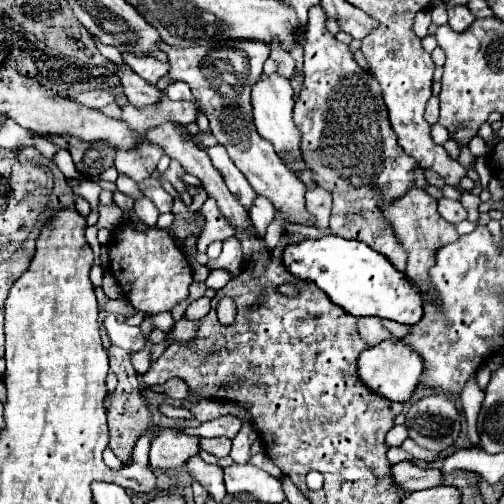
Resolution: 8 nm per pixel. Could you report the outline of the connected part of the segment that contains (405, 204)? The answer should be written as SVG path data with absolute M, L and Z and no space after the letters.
M412 187L402 199L384 205L382 211L388 217L388 221L392 223L392 227L396 229L396 237L402 243L402 247L408 253L408 267L406 273L408 277L412 277L412 281L420 287L420 289L432 289L432 285L428 285L428 269L432 267L432 261L436 261L436 249L440 249L440 245L448 245L452 241L458 241L458 231L440 217L438 213L438 201L434 197L430 197L426 191Z

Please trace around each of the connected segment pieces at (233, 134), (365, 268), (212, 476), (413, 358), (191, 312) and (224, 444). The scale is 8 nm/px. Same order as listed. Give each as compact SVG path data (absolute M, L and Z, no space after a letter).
M160 39L160 47L168 55L168 63L170 63L168 77L190 85L196 101L200 103L202 111L210 121L212 135L218 139L220 145L226 147L234 165L246 175L246 179L250 181L250 185L258 195L266 197L276 211L284 213L282 219L274 219L268 225L264 235L266 247L272 249L272 245L278 243L278 239L284 235L286 223L314 225L316 219L306 211L304 205L304 193L308 187L292 171L288 171L288 167L274 151L272 143L256 133L254 119L252 119L250 89L256 83L256 79L262 75L262 65L270 55L270 47L260 41L224 41L222 47L206 45L206 47L176 49L164 43L162 39Z
M324 235L316 241L306 239L298 245L288 245L284 251L284 265L296 277L314 281L336 305L354 317L380 317L402 325L416 325L424 315L420 289L400 273L388 257L360 241L348 241L336 235Z
M194 455L186 461L186 469L194 481L198 481L214 499L220 503L226 495L224 481L222 481L222 467L220 465L208 465L200 459L200 455Z
M384 341L376 347L368 347L358 357L358 373L364 385L390 401L400 401L400 403L410 401L412 393L420 383L422 371L424 371L424 361L420 361L420 355L402 341Z
M202 297L202 299L194 301L194 303L190 303L190 307L186 309L184 317L186 319L202 319L208 311L210 311L210 299L208 297Z
M200 437L200 449L208 451L216 457L226 457L230 455L230 439L226 437L214 437L214 439L202 439Z

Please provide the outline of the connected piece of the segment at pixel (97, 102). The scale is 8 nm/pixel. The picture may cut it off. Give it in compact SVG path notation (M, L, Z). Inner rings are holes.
M86 91L86 93L80 93L76 101L90 109L102 109L114 101L114 95L110 95L106 91Z

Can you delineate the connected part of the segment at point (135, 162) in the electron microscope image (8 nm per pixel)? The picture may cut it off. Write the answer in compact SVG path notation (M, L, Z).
M144 137L144 145L138 145L136 149L120 149L114 165L118 173L124 173L134 181L144 181L156 171L156 165L162 155L164 149Z

